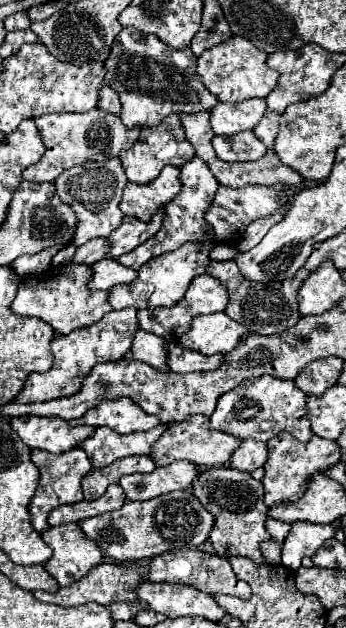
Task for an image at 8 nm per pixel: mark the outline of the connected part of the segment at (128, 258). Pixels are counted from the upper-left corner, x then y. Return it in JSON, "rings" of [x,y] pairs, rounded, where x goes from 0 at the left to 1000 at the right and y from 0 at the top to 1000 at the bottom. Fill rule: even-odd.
{"rings":[[[558,250],[552,256],[540,256],[529,266],[523,266],[523,307],[483,326],[477,333],[477,349],[471,349],[471,358],[465,358],[465,368],[436,377],[431,384],[419,384],[408,393],[350,406],[338,416],[373,428],[402,428],[408,422],[419,422],[425,416],[436,416],[442,409],[460,409],[471,403],[488,403],[488,400],[506,400],[517,390],[540,387],[540,384],[558,384],[558,387],[592,387],[592,384],[616,384],[621,371],[616,365],[604,365],[604,358],[592,355],[587,342],[604,330],[604,323],[616,320],[621,307],[627,307],[627,285],[616,282],[610,269],[592,263],[592,256],[581,256],[575,250]]]}

